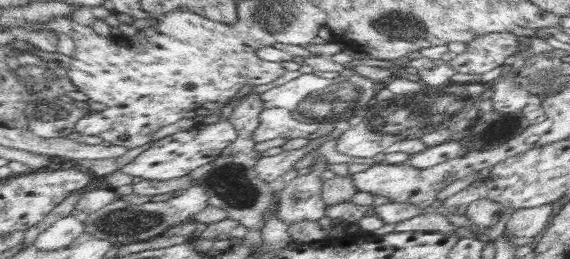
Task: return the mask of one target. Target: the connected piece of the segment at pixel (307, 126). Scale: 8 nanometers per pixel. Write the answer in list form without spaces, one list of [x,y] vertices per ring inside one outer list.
[[[280,107],[265,108],[259,114],[259,125],[252,138],[256,143],[283,137],[287,140],[293,138],[317,139],[331,133],[334,124],[324,121],[317,123],[301,123],[297,121],[291,112]]]

